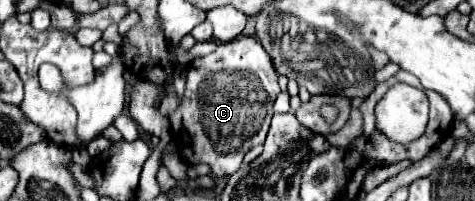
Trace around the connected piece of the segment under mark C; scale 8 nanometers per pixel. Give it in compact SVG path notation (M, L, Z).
M253 37L221 43L211 55L191 61L181 107L169 115L179 153L189 163L207 163L215 177L233 175L241 167L245 149L265 141L277 93L277 71Z

